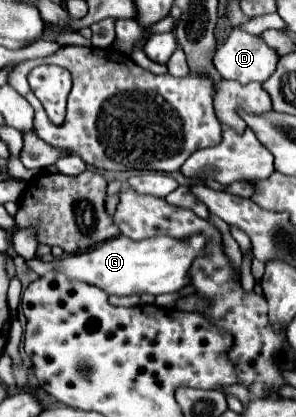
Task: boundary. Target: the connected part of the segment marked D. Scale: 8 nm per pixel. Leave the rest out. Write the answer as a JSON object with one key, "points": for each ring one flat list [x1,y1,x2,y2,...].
{"points":[[231,28,227,40,215,52,213,66,219,76,227,80,241,84,265,82,275,72,279,58,261,36,249,34,243,28]]}

